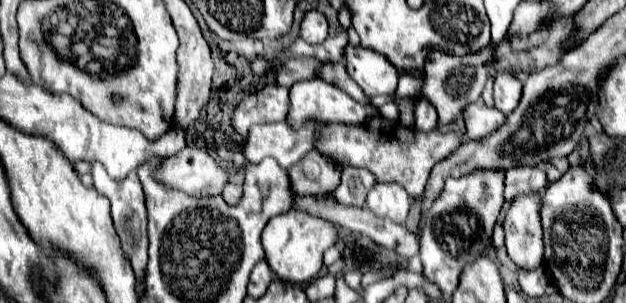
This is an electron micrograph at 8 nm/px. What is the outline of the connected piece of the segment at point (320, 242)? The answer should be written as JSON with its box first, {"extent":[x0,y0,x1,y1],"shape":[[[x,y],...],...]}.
{"extent":[261,213,337,283],"shape":[[[283,213],[265,225],[261,241],[267,253],[265,259],[279,279],[289,283],[307,283],[319,275],[323,267],[323,251],[337,243],[337,229],[333,223],[311,215]]]}

